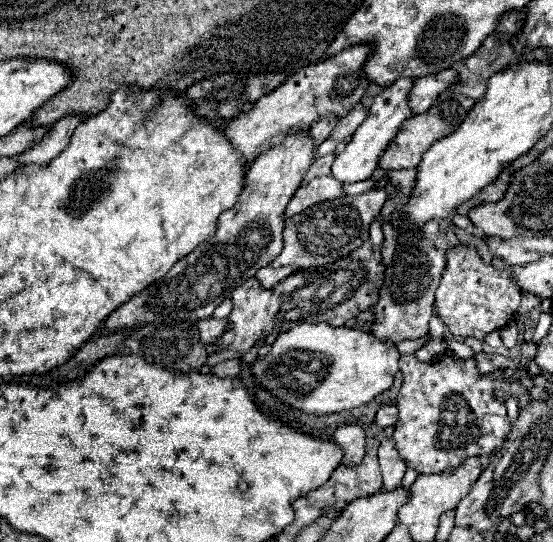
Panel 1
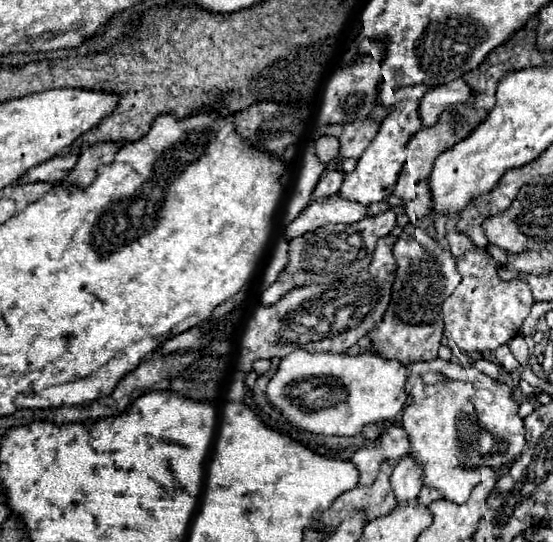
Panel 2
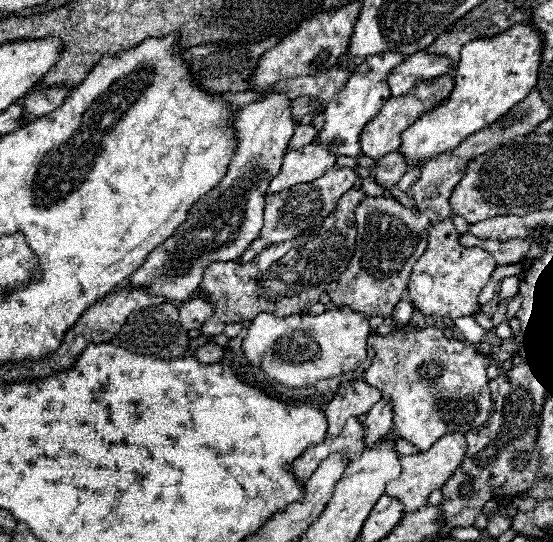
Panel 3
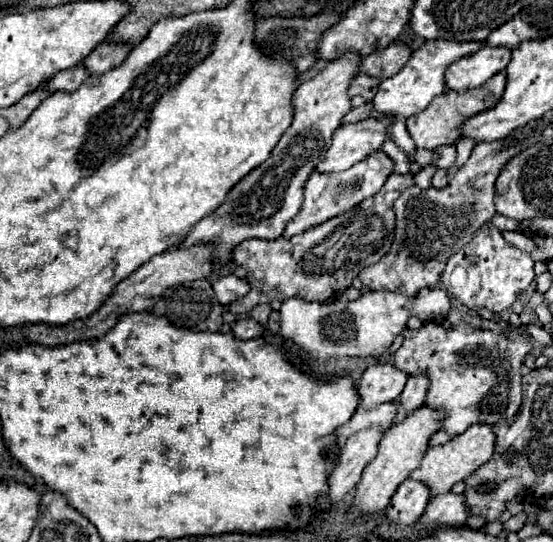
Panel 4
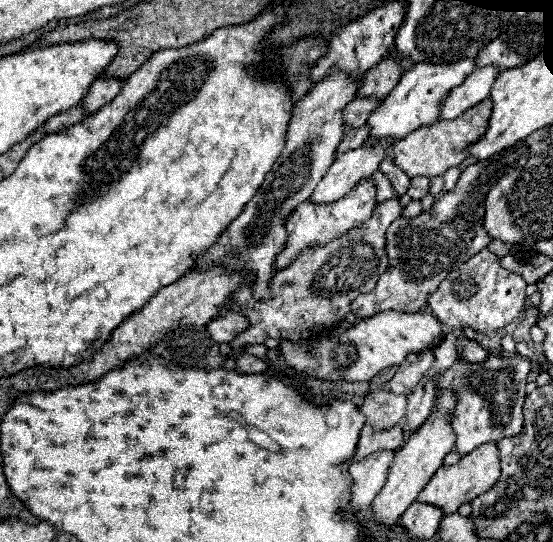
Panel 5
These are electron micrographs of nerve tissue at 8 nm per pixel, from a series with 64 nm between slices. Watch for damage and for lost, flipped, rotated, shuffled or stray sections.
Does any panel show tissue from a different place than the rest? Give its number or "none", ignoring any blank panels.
none

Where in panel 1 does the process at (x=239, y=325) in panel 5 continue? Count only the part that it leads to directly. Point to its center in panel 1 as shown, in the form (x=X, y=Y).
(x=209, y=329)

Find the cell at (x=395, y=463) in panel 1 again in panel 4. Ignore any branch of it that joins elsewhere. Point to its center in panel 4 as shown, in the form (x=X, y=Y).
(x=416, y=391)

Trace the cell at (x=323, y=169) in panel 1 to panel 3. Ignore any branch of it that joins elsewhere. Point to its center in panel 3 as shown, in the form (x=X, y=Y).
(x=304, y=135)

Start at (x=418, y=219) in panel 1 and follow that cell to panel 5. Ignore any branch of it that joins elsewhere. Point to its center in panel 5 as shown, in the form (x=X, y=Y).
(x=525, y=99)

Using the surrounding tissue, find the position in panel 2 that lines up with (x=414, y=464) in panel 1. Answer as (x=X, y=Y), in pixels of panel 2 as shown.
(x=425, y=491)

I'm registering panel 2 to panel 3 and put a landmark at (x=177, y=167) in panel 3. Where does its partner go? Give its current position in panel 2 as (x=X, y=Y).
(x=254, y=220)

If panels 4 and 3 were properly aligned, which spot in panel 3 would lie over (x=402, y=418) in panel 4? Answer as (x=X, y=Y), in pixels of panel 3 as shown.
(x=377, y=429)

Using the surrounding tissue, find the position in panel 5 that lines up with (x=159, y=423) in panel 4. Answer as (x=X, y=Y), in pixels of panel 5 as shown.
(x=160, y=464)

